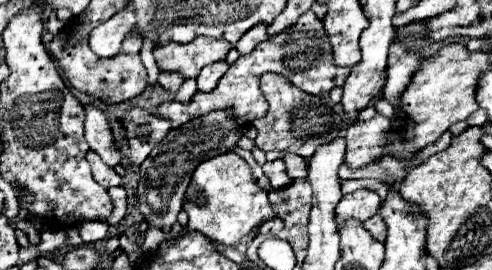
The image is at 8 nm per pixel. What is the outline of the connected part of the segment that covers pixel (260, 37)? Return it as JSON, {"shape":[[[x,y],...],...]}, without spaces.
{"shape":[[[260,22],[260,24],[252,26],[252,28],[236,42],[236,50],[238,50],[240,54],[248,54],[248,52],[252,52],[252,48],[254,48],[256,44],[260,44],[260,42],[264,42],[264,40],[268,40],[268,26],[266,26],[264,22]]]}

